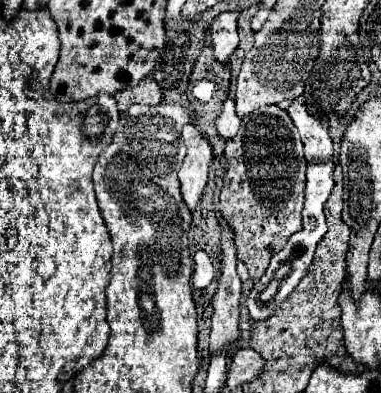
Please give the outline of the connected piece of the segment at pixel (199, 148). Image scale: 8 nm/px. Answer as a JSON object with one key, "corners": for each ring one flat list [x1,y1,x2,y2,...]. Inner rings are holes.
{"corners":[[188,123,182,129,182,139,184,139,188,153,178,171,178,179,180,179,180,187,182,187,182,197,184,197,186,205,190,207,190,211,194,211,194,207,198,205,202,191,206,187,208,171,214,161,214,155,212,155,212,147,210,147,208,139,192,123]]}

